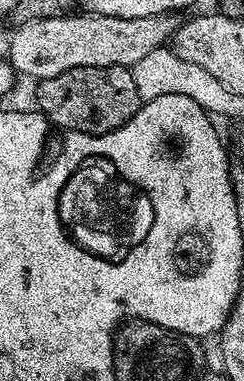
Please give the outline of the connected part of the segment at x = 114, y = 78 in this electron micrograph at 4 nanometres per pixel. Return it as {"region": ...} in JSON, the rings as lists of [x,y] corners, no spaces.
{"region":[[[77,66],[73,70],[65,70],[65,74],[38,81],[37,87],[39,89],[35,92],[35,100],[39,103],[36,104],[38,111],[46,116],[48,125],[55,127],[56,124],[67,132],[89,132],[103,136],[125,126],[125,122],[129,122],[141,107],[134,71],[121,66]]]}

